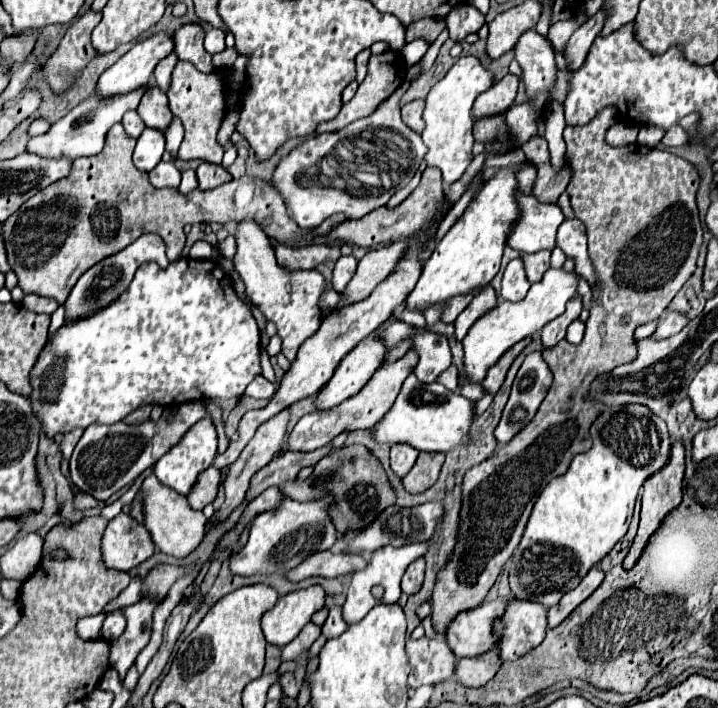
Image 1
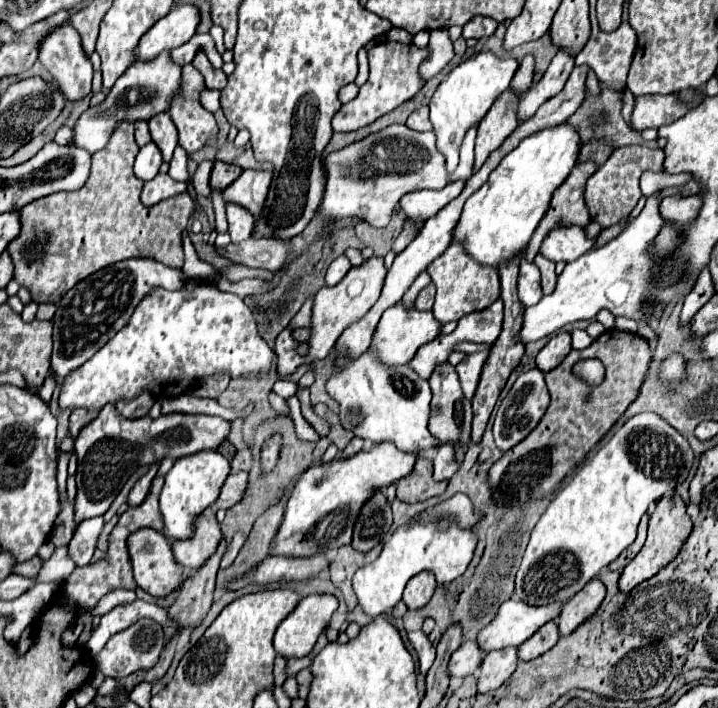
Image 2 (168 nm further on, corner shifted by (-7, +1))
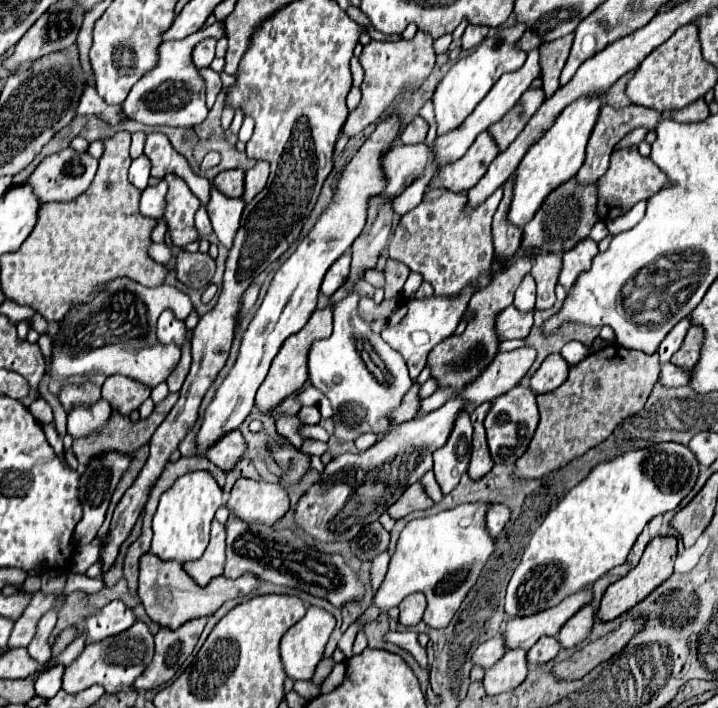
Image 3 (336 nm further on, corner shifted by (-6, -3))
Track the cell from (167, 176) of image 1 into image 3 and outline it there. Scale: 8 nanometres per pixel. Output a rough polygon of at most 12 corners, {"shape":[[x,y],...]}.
{"shape":[[164,179],[146,187],[140,213],[160,219],[168,205],[168,183]]}

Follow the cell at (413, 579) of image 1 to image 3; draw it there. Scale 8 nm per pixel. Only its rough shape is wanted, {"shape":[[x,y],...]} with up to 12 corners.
{"shape":[[412,593],[400,607],[400,623],[406,627],[422,621],[426,599]]}

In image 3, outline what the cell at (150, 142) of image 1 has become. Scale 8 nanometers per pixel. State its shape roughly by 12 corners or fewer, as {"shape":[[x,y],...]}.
{"shape":[[146,155],[130,165],[130,183],[144,191],[150,167]]}

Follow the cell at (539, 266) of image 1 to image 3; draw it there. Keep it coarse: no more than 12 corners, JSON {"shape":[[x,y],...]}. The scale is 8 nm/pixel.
{"shape":[[544,251],[536,257],[532,277],[538,285],[536,309],[556,303],[554,287],[562,257]]}

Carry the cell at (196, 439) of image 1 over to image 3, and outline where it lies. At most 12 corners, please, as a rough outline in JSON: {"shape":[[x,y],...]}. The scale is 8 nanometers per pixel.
{"shape":[[190,471],[162,493],[152,553],[198,559],[222,505],[210,471]]}

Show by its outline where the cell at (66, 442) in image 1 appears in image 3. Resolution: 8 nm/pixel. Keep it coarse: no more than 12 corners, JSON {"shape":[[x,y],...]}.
{"shape":[[92,383],[64,385],[60,403],[90,407],[100,401],[100,387]]}

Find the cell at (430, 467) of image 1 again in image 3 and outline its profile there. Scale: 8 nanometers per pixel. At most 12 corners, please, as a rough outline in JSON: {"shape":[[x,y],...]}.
{"shape":[[414,483],[388,507],[394,519],[416,509],[428,509],[434,501],[422,483]]}

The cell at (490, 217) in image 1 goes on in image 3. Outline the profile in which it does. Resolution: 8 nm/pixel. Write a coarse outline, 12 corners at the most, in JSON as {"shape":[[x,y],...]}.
{"shape":[[602,97],[578,99],[514,171],[510,223],[524,227],[578,173]]}

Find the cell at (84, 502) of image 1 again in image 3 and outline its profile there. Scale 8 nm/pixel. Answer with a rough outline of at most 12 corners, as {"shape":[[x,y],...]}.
{"shape":[[54,423],[43,424],[44,434],[57,456],[66,463],[63,441]]}

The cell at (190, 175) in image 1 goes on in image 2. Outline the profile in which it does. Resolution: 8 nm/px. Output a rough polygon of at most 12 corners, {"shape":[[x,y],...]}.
{"shape":[[213,161],[199,163],[191,183],[199,197],[211,193]]}

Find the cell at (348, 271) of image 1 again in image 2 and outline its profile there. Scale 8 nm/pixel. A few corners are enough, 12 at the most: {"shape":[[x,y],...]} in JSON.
{"shape":[[345,255],[329,265],[325,283],[327,287],[337,283],[351,269]]}

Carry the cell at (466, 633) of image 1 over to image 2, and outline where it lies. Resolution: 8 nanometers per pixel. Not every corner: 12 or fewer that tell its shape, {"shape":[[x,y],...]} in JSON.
{"shape":[[519,599],[499,607],[479,635],[489,653],[519,647],[543,623],[559,617],[563,603],[529,607]]}

